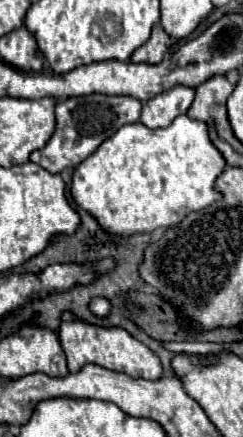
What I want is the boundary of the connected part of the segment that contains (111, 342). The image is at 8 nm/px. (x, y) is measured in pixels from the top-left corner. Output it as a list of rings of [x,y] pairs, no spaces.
[[[63,312],[61,326],[59,326],[59,342],[67,356],[69,372],[77,372],[83,364],[93,362],[97,366],[103,366],[103,368],[115,370],[115,372],[123,372],[133,378],[157,380],[159,376],[163,376],[157,354],[151,348],[147,348],[145,344],[141,344],[137,338],[133,338],[125,328],[119,328],[119,326],[105,328],[105,326],[89,324],[85,320],[77,318],[73,312]]]

